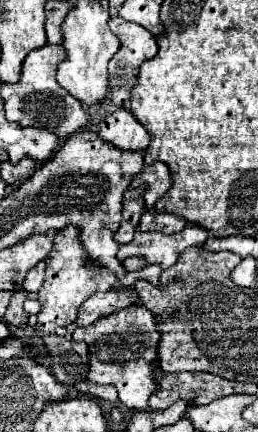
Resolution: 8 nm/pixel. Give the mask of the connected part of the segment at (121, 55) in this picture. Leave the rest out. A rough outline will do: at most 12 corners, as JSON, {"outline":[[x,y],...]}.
{"outline":[[110,18],[122,46],[110,72],[110,102],[128,106],[142,62],[158,54],[140,24]]}

